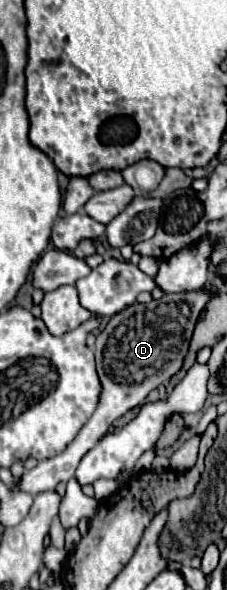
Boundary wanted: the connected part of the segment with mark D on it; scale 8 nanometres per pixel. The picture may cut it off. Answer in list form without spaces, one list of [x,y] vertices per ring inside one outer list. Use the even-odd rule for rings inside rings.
[[[202,291],[168,293],[162,299],[152,301],[148,305],[134,303],[108,321],[104,331],[98,333],[94,347],[96,371],[102,383],[96,411],[62,453],[40,461],[30,471],[24,471],[18,487],[20,491],[36,495],[52,489],[54,487],[52,479],[70,479],[78,463],[82,461],[82,455],[86,455],[86,451],[90,451],[90,447],[94,447],[94,443],[98,443],[98,439],[102,439],[102,435],[108,433],[110,425],[118,417],[122,417],[134,407],[140,407],[152,389],[166,385],[170,377],[178,373],[186,357],[196,319],[204,309],[204,305],[208,303],[208,299],[210,297]],[[140,377],[144,377],[142,383]]]

